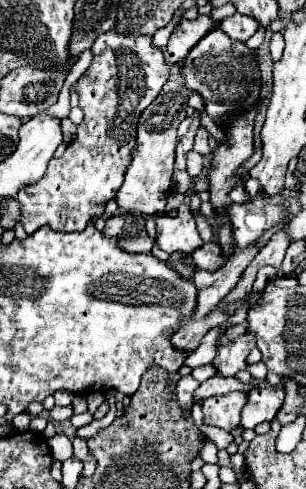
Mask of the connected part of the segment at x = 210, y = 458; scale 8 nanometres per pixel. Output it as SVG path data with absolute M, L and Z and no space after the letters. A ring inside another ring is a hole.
M207 440L207 442L203 444L201 458L203 458L205 462L209 462L209 464L217 464L217 446L215 446L211 440Z

